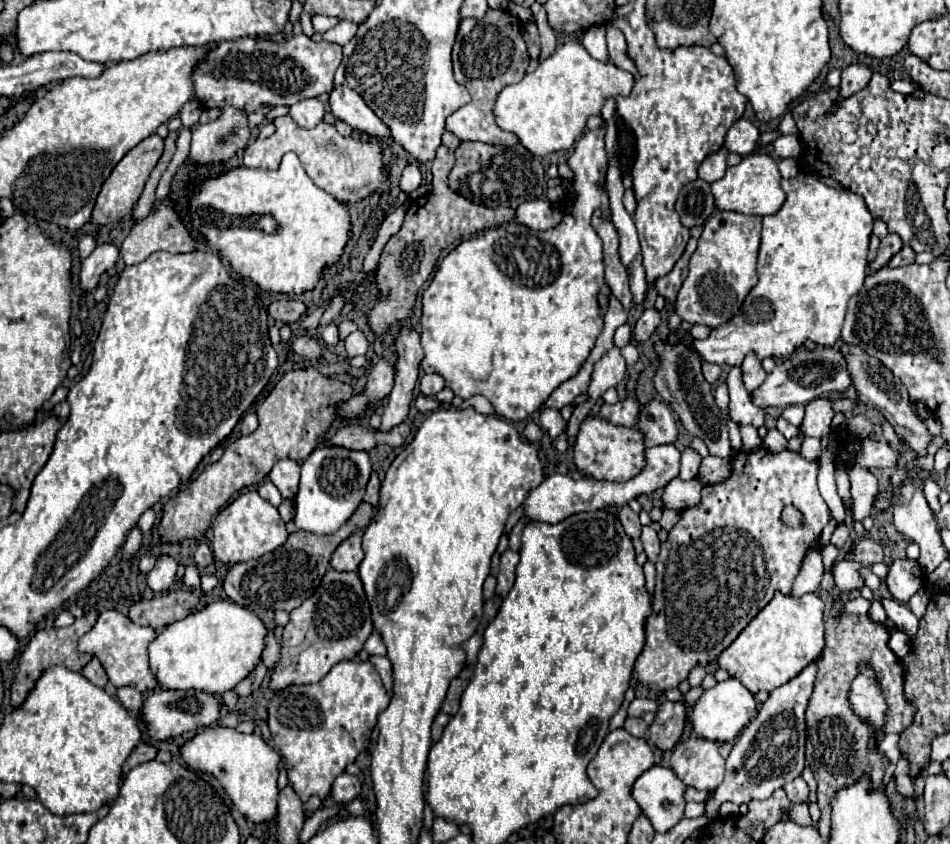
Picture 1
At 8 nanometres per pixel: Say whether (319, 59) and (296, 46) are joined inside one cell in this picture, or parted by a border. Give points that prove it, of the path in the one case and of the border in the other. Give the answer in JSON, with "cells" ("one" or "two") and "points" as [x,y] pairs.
{"cells":"one","points":[[307,59]]}

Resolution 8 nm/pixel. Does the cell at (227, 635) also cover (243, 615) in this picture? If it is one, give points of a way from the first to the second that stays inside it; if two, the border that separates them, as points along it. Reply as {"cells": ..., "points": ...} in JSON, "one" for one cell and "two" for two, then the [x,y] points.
{"cells":"one","points":[[238,627]]}

